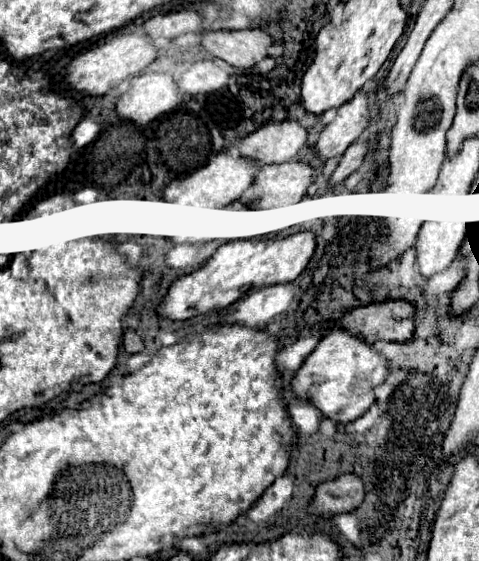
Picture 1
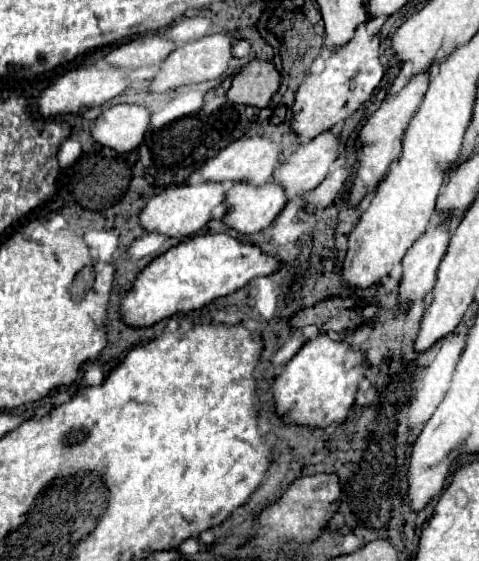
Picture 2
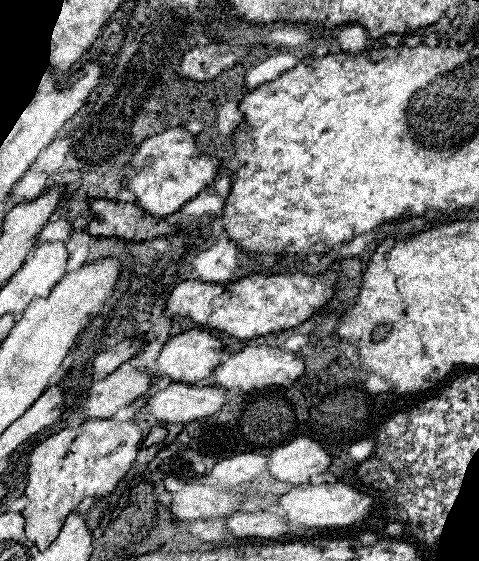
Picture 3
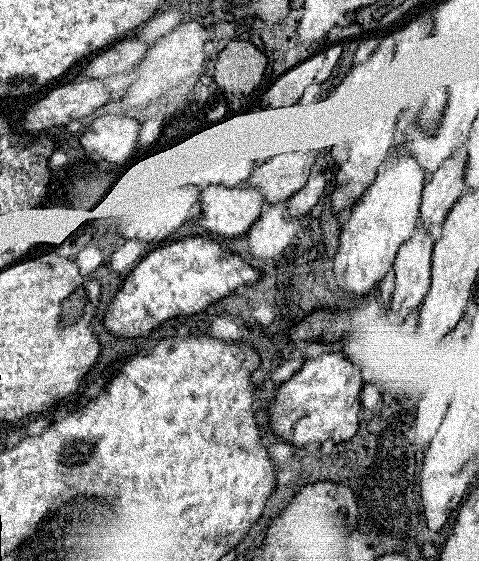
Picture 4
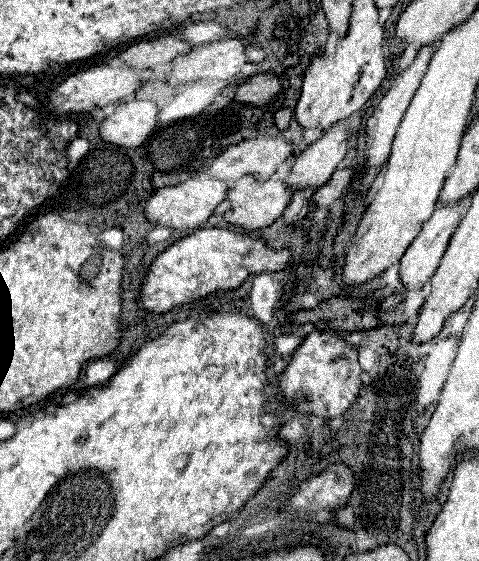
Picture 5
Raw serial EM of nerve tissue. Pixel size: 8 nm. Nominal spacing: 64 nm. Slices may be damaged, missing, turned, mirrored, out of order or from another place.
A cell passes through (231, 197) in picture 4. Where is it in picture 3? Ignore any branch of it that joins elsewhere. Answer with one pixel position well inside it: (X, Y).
(191, 355)

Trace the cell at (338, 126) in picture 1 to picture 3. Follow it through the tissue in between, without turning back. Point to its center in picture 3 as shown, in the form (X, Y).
(128, 383)

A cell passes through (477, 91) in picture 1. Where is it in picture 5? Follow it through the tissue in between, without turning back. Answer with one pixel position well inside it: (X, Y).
(478, 155)

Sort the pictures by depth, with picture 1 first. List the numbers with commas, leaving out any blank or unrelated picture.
1, 3, 5, 2, 4

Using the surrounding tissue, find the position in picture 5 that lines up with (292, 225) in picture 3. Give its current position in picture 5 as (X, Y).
(210, 342)

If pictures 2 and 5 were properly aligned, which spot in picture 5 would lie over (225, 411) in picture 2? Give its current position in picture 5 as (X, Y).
(228, 409)

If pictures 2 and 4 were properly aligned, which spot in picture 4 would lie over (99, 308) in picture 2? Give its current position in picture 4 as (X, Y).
(95, 317)

